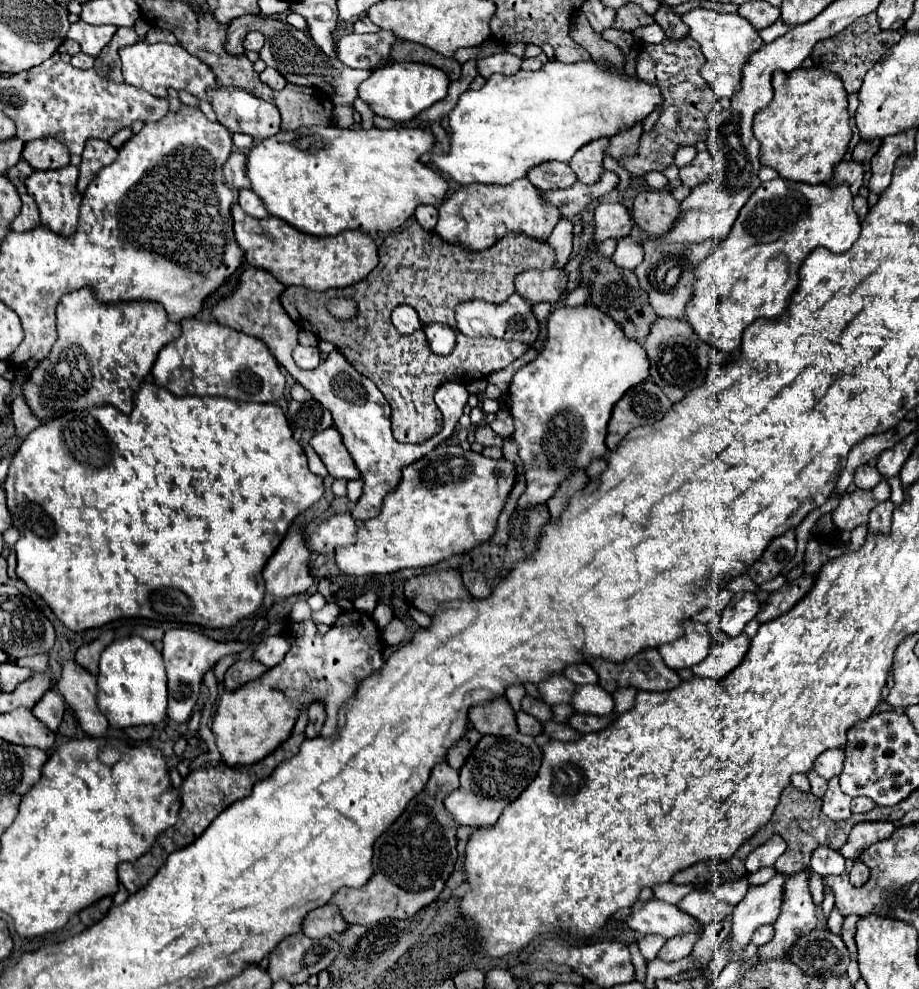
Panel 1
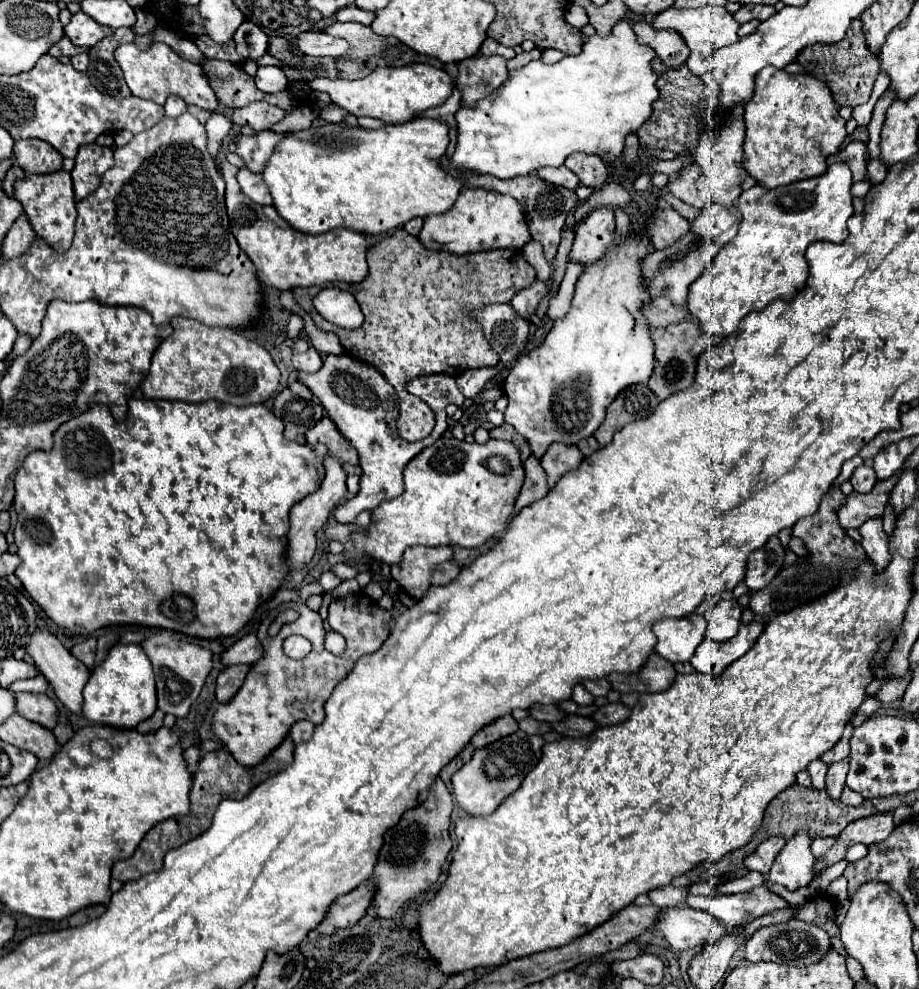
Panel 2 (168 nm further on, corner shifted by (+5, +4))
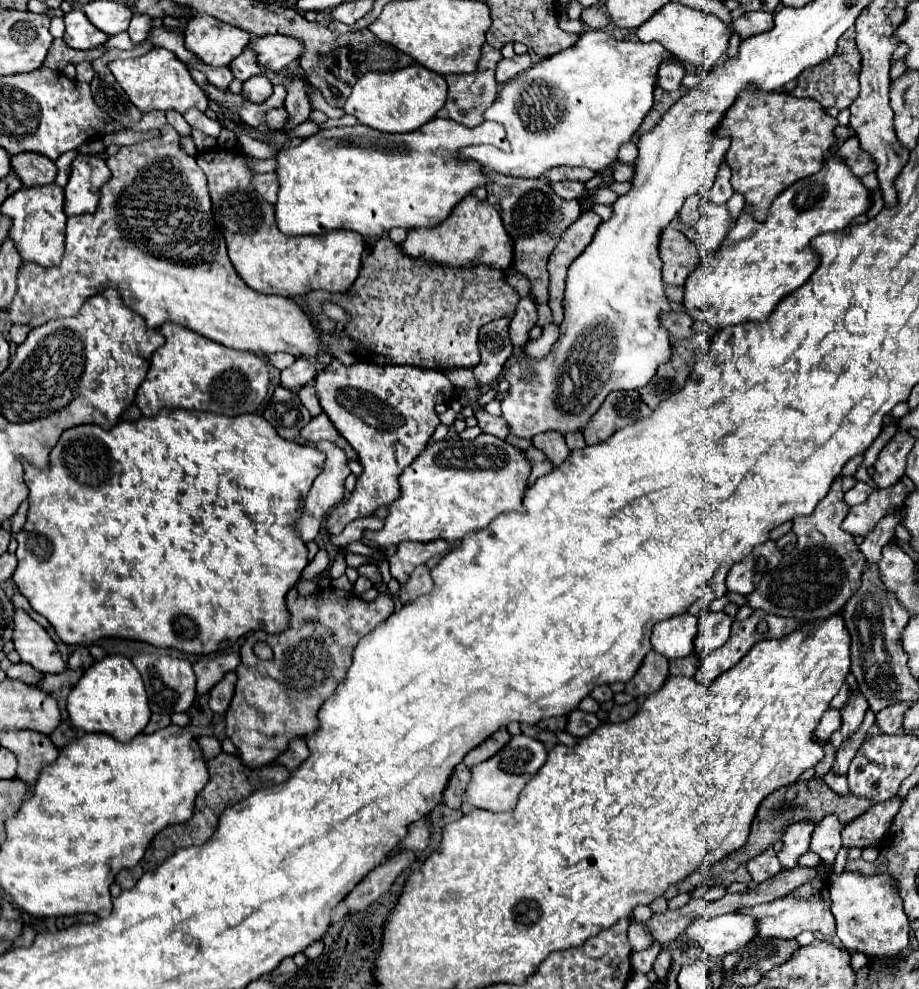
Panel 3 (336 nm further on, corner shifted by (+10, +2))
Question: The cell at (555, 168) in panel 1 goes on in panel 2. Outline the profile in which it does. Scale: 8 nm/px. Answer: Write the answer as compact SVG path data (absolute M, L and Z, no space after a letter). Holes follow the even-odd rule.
M561 165L561 167L541 167L535 175L537 175L539 179L547 181L547 183L563 185L563 187L567 187L567 189L575 189L575 187L579 185L577 175L573 175L565 165Z

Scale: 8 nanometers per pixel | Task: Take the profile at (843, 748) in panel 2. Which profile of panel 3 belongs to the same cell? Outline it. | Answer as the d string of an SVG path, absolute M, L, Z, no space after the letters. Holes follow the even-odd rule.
M850 689L850 695L848 695L848 701L846 705L840 709L840 715L842 715L842 725L840 729L836 729L830 737L832 745L836 745L836 749L840 747L840 743L850 735L854 733L854 729L858 729L858 725L862 723L862 717L864 713L868 711L868 701L866 697L860 693L860 691L852 691Z

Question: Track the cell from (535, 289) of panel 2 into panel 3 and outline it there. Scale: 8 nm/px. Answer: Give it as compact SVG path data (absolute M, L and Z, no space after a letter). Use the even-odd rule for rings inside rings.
M524 297L518 303L518 311L510 321L510 341L514 347L524 347L528 343L528 333L536 325L536 303L532 297Z

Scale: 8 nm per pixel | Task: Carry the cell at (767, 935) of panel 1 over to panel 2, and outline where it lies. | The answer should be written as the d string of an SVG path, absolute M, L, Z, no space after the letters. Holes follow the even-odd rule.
M799 919L781 923L781 925L769 925L769 927L761 927L757 929L747 945L745 945L745 957L753 963L757 961L775 961L775 963L787 963L787 965L813 965L817 961L823 959L823 955L827 955L831 949L831 937L825 929L813 925L813 923L805 923Z

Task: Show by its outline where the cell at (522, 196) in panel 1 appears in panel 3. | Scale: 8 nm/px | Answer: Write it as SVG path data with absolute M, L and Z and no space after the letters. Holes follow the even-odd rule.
M474 195L464 197L456 205L452 215L438 227L410 229L400 249L414 259L424 259L428 263L438 263L446 267L490 265L494 269L506 271L512 263L512 241L502 225L502 219L488 201L480 201Z

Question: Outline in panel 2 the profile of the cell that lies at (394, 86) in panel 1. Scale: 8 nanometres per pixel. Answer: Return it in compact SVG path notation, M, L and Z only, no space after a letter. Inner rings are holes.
M411 63L403 67L379 67L367 77L355 81L314 79L308 84L313 91L328 93L335 105L347 109L355 117L361 115L375 117L389 125L411 121L417 113L443 105L453 91L453 79L449 77L449 73L427 63Z

